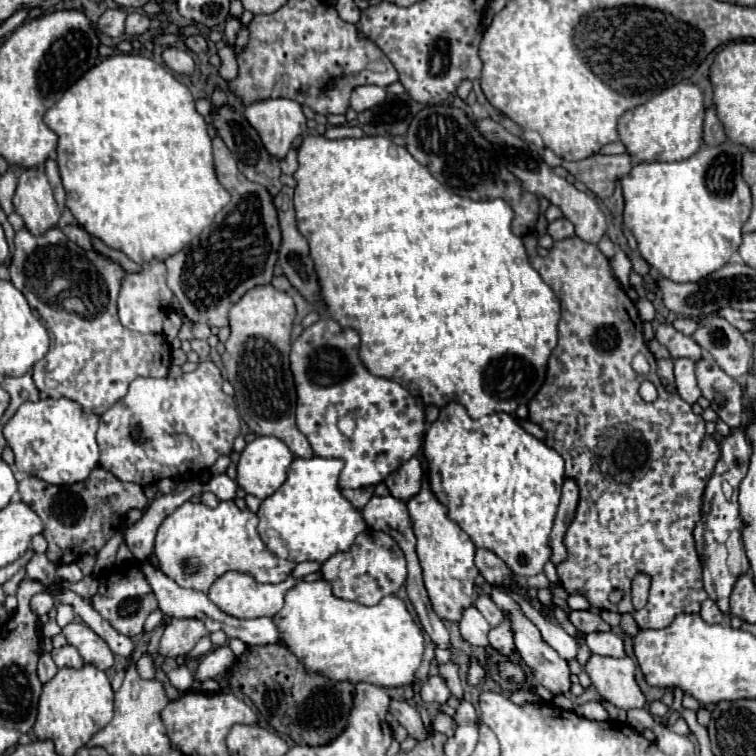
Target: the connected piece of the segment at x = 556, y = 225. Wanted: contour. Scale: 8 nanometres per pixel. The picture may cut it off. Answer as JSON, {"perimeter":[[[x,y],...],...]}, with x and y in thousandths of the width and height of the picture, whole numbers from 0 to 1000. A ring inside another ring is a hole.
{"perimeter":[[[743,287],[743,290],[735,290],[725,298],[725,308],[730,311],[730,316],[741,319],[741,316],[749,316],[749,313],[759,311],[759,298],[749,287]]]}

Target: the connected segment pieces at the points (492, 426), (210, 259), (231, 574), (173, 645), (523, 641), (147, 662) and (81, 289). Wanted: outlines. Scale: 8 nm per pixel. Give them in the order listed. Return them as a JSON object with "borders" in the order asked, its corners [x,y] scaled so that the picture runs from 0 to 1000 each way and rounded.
{"borders":[[[[598,530],[582,541],[579,554],[563,570],[561,604],[569,615],[566,636],[571,649],[593,668],[595,687],[622,708],[630,724],[656,731],[683,763],[701,763],[720,755],[730,734],[725,710],[746,639],[746,607],[730,591],[696,573],[677,549],[661,544],[627,557],[608,533]]],[[[283,192],[283,218],[307,266],[286,284],[275,306],[251,321],[251,327],[220,343],[220,356],[222,380],[238,398],[246,419],[254,427],[265,425],[278,433],[296,433],[302,430],[302,411],[325,385],[360,374],[360,356],[370,327],[370,300],[360,258],[352,247],[328,239],[315,226],[299,192]]],[[[302,755],[299,761],[294,761],[294,766],[288,766],[288,771],[283,771],[283,776],[278,779],[275,790],[280,798],[286,798],[296,811],[310,813],[315,819],[339,819],[339,816],[362,816],[373,800],[376,800],[376,787],[392,776],[394,771],[402,769],[421,769],[426,763],[426,758],[410,758],[402,763],[381,763],[378,769],[368,771],[368,774],[357,774],[357,771],[341,771],[333,761],[328,758],[315,758],[315,755]]],[[[228,819],[217,832],[212,864],[217,869],[243,869],[267,843],[275,840],[278,837],[272,835],[270,824],[262,819]]],[[[651,779],[651,784],[648,784],[648,790],[651,790],[651,795],[672,813],[672,819],[675,819],[675,827],[677,827],[677,840],[680,840],[680,853],[683,853],[683,861],[688,864],[688,869],[690,869],[690,874],[704,885],[704,893],[706,893],[706,898],[717,906],[717,909],[722,909],[730,919],[749,919],[749,917],[754,917],[754,909],[757,909],[757,901],[754,901],[754,882],[751,882],[751,874],[749,872],[743,872],[720,845],[717,845],[717,840],[714,840],[714,832],[693,813],[693,808],[688,806],[688,800],[669,784],[669,782],[661,782],[661,779]]],[[[196,866],[183,872],[183,890],[188,893],[188,898],[201,898],[204,896],[204,877]]],[[[69,300],[56,311],[26,303],[13,351],[16,377],[32,388],[69,443],[66,464],[42,491],[53,520],[103,530],[114,544],[135,549],[167,522],[177,501],[222,496],[225,459],[217,446],[172,438],[156,425],[153,393],[161,374],[161,353],[153,345],[106,329],[82,303]]]]}

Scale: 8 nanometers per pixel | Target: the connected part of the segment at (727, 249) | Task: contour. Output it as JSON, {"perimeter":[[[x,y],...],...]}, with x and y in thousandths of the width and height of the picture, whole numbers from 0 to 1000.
{"perimeter":[[[960,184],[955,192],[929,192],[923,202],[918,202],[915,208],[905,210],[905,213],[889,213],[889,216],[873,216],[873,213],[862,213],[862,216],[844,216],[836,221],[836,226],[820,239],[823,242],[823,253],[825,253],[825,298],[836,306],[836,311],[844,319],[844,332],[849,337],[849,343],[854,343],[860,348],[862,356],[868,356],[876,366],[892,372],[892,374],[910,374],[910,372],[923,372],[944,358],[950,358],[955,351],[960,351],[966,345],[966,340],[976,332],[976,327],[981,324],[981,300],[992,287],[995,279],[995,258],[992,258],[992,247],[987,245],[987,239],[981,237],[981,194],[966,184]]]}

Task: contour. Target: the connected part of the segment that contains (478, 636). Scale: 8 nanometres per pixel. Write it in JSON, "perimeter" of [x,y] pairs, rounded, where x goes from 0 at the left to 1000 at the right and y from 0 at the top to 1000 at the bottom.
{"perimeter":[[[630,803],[614,806],[606,827],[608,827],[608,840],[614,848],[619,848],[622,853],[635,853],[643,861],[651,861],[651,853],[646,848],[646,835],[651,829],[643,824],[643,819],[638,816],[638,811]]]}

